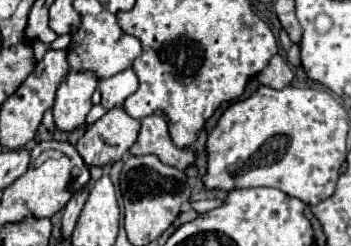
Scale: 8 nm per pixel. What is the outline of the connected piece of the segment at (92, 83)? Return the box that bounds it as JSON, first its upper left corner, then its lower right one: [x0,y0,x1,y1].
[53,71,97,131]

